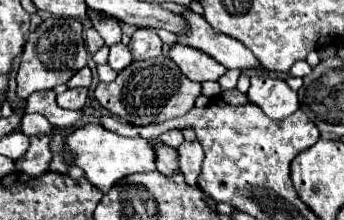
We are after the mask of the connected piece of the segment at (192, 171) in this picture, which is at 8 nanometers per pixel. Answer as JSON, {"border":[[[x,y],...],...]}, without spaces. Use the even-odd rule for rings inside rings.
{"border":[[[194,140],[194,142],[184,142],[180,148],[178,148],[178,154],[180,154],[180,170],[188,182],[188,186],[192,184],[194,188],[198,188],[198,174],[200,174],[200,166],[202,166],[202,160],[204,160],[204,150],[202,146],[198,146],[200,142]]]}

